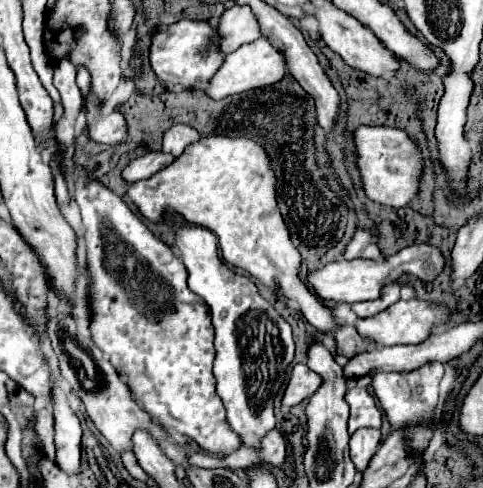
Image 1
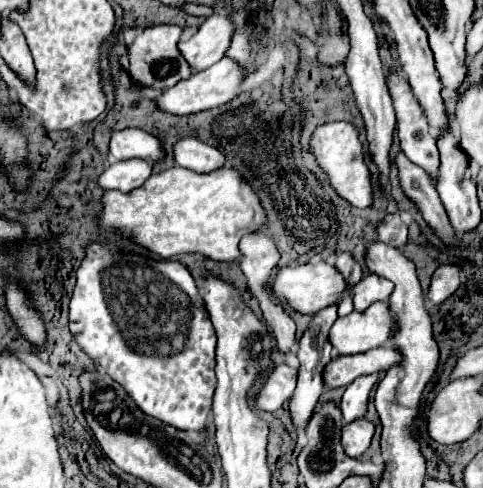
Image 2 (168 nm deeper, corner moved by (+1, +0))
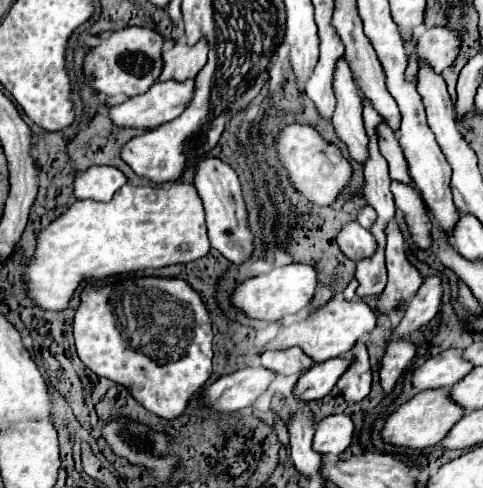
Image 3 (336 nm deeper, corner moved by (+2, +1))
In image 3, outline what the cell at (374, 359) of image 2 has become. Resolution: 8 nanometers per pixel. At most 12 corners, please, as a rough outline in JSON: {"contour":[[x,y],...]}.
{"contour":[[327,359],[301,373],[293,399],[323,399],[347,369],[347,359]]}

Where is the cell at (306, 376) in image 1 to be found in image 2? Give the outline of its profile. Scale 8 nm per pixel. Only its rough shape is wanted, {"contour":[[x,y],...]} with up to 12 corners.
{"contour":[[276,366],[256,396],[258,408],[276,412],[294,394],[296,368]]}

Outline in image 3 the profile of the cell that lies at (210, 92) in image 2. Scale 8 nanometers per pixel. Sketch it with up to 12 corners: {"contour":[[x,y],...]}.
{"contour":[[193,81],[155,83],[111,107],[119,129],[155,129],[179,117]]}

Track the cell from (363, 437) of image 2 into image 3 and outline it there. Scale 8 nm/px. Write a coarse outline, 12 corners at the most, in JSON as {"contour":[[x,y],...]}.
{"contour":[[329,415],[315,425],[313,449],[339,455],[353,441],[353,421]]}

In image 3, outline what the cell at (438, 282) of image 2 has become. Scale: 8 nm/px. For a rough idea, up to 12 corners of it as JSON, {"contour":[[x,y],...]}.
{"contour":[[427,277],[391,329],[405,339],[439,311],[441,281]]}

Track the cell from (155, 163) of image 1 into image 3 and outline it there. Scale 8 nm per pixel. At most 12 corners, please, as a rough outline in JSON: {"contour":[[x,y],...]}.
{"contour":[[89,167],[73,197],[107,203],[127,183],[117,167]]}

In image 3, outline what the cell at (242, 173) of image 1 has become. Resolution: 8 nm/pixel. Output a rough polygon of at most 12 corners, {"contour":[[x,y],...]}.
{"contour":[[193,183],[123,185],[37,233],[35,307],[205,257]]}

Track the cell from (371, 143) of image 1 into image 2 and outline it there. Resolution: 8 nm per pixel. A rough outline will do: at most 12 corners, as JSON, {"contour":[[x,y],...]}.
{"contour":[[318,126],[312,148],[330,184],[356,208],[372,206],[358,128]]}

